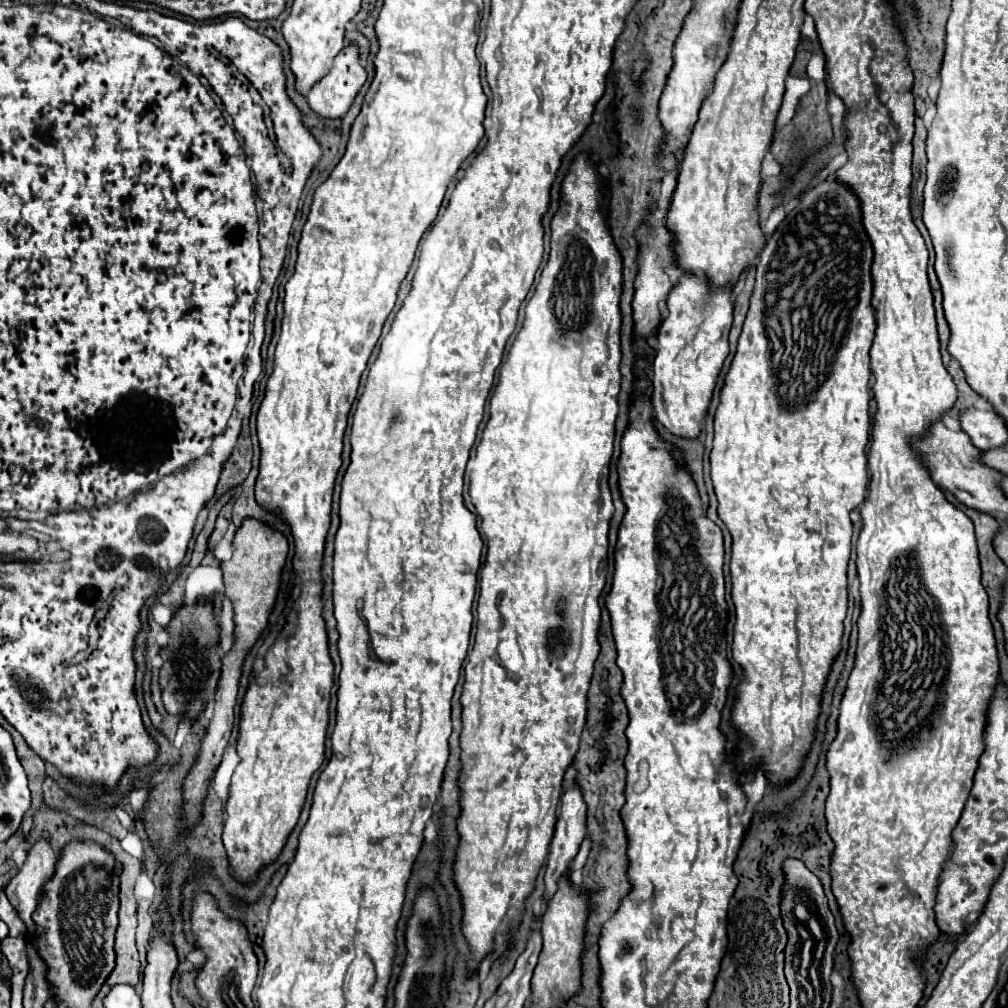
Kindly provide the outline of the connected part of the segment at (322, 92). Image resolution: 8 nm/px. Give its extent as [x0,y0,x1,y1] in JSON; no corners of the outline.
[309,42,367,118]

